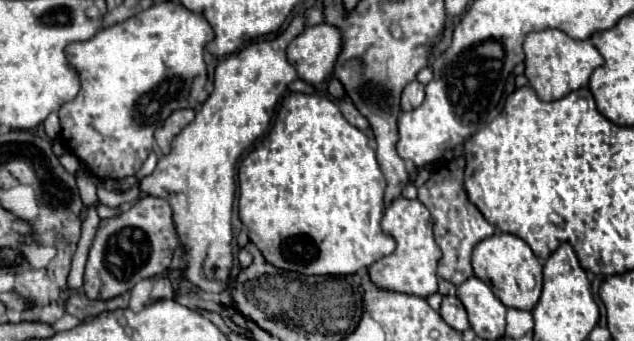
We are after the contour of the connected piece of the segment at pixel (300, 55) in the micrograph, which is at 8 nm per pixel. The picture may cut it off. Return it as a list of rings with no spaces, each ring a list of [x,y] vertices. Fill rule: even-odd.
[[[333,24],[307,26],[287,48],[287,60],[295,66],[301,80],[321,84],[333,74],[337,56],[343,48],[343,32]]]

